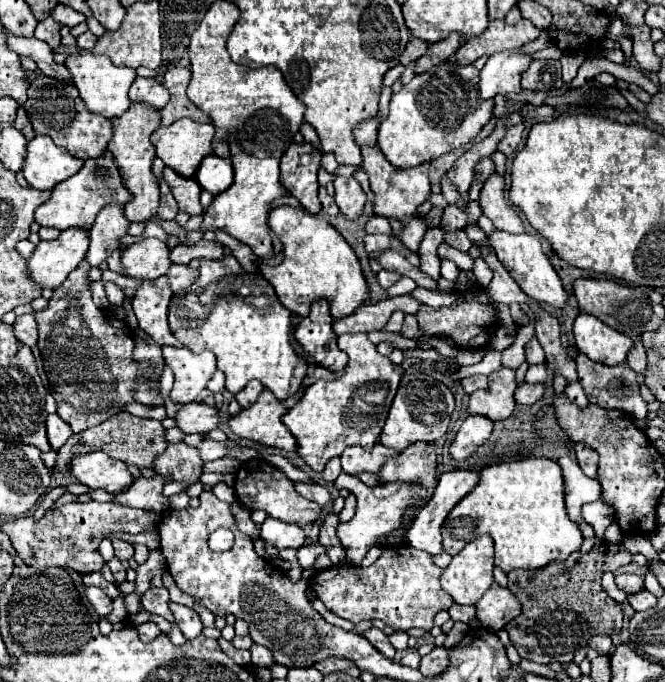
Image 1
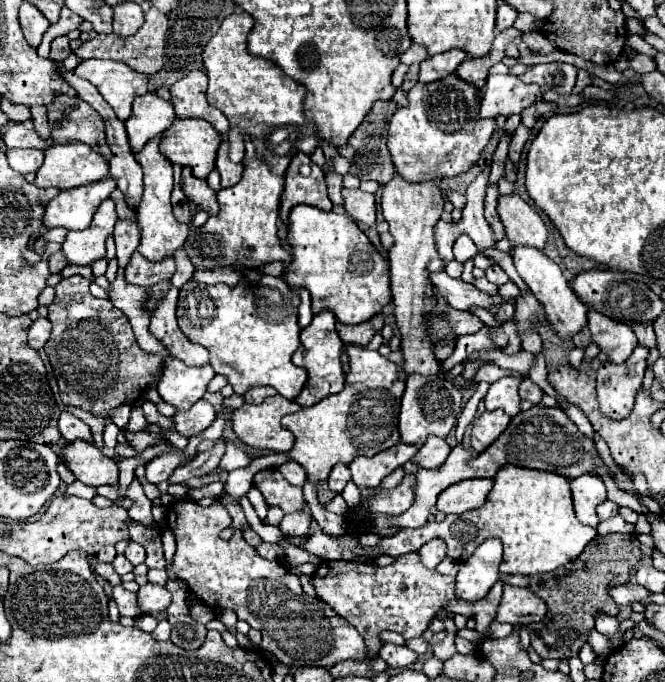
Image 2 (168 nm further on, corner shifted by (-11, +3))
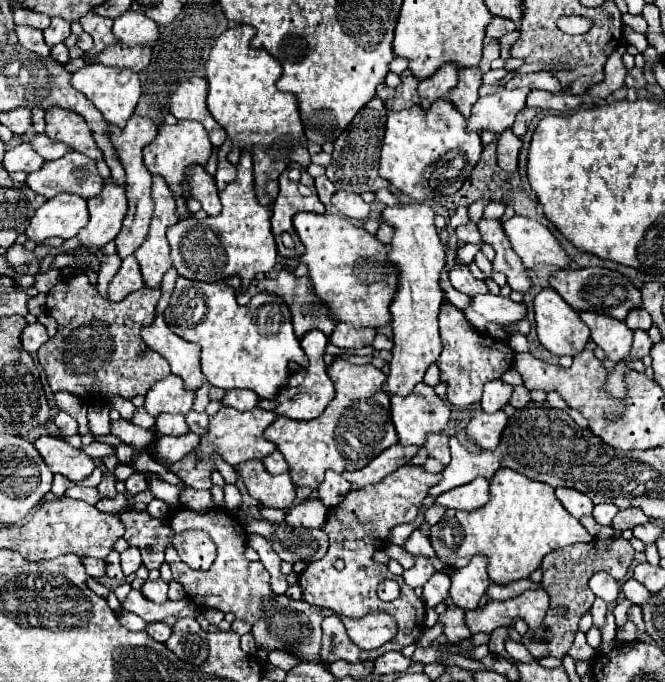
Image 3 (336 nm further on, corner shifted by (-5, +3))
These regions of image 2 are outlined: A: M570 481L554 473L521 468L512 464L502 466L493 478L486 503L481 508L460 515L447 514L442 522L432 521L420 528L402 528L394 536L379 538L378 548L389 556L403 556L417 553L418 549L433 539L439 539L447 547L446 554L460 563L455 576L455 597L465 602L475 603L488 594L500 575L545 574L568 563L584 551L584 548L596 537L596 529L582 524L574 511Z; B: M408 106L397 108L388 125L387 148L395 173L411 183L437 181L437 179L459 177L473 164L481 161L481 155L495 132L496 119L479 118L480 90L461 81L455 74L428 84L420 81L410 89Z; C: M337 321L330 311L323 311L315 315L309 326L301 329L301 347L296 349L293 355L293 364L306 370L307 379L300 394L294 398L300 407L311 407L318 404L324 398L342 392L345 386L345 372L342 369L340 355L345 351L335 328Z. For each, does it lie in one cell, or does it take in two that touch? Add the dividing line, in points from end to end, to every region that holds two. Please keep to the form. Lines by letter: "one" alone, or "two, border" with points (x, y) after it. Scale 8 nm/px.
A: two, border (460, 563), (486, 539), (495, 537), (502, 546), (502, 558), (498, 567), (500, 574)
B: one
C: one

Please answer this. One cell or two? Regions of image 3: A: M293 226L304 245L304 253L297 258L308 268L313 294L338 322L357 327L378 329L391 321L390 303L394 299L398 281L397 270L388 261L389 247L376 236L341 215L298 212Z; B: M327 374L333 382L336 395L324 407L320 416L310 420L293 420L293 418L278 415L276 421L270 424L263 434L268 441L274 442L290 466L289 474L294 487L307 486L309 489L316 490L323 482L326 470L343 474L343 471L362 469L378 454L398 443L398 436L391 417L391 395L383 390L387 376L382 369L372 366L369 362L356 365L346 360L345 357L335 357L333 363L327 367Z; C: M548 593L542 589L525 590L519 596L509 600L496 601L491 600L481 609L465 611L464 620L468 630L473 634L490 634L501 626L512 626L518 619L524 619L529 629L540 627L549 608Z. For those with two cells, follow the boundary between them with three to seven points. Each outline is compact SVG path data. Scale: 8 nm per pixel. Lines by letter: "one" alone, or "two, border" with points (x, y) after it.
A: one
B: one
C: one

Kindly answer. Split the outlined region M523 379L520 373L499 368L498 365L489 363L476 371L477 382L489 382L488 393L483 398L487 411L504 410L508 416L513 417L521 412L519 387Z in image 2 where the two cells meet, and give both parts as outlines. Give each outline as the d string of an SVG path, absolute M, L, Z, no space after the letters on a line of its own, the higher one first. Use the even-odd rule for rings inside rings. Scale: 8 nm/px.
M489 363L482 366L480 369L476 371L475 374L475 384L477 382L489 382L489 384L493 384L496 380L500 380L500 378L511 376L513 378L523 379L520 373L516 373L512 370L499 368L498 365Z
M511 376L500 378L490 384L488 393L483 398L487 411L504 410L508 416L513 417L521 412L519 387L521 379Z

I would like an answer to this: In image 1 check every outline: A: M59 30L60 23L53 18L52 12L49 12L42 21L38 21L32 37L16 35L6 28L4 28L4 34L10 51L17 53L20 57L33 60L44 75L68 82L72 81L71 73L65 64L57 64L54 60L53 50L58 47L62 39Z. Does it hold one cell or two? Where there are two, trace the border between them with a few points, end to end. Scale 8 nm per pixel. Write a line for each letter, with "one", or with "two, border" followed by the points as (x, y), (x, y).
A: two, border (33, 36), (40, 38), (52, 50)

